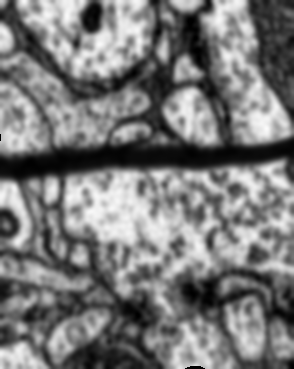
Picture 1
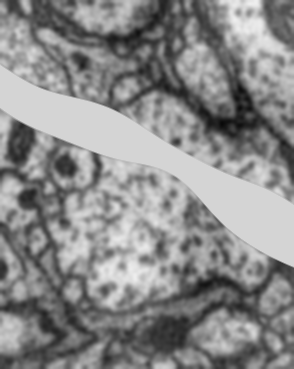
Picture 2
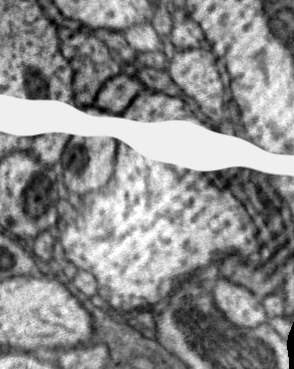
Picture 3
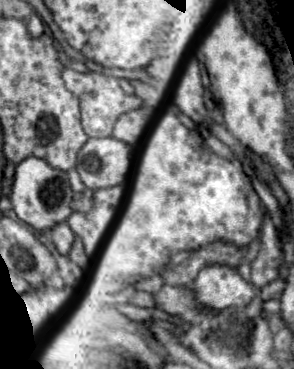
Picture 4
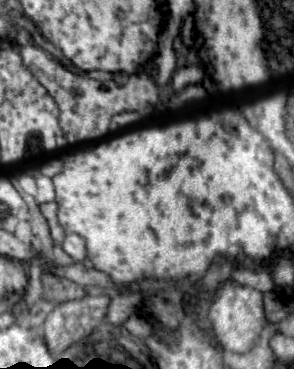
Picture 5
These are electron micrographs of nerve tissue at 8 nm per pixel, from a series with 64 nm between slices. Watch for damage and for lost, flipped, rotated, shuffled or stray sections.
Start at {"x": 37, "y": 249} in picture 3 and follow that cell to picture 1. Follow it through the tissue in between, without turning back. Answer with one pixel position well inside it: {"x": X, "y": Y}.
{"x": 52, "y": 183}

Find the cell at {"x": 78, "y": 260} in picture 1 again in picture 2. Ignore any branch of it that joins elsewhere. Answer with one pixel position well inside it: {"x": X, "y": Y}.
{"x": 73, "y": 291}

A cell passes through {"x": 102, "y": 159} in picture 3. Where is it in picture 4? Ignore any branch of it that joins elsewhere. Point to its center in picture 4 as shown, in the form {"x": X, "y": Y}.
{"x": 103, "y": 163}

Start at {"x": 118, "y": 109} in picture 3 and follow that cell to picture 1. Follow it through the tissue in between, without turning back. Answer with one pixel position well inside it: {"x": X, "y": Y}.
{"x": 127, "y": 133}

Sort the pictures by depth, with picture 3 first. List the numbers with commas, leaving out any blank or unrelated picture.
3, 4, 2, 5, 1

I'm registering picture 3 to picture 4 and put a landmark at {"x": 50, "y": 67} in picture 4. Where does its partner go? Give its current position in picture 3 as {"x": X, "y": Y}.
{"x": 37, "y": 36}

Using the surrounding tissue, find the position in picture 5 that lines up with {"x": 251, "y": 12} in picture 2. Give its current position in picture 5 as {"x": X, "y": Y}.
{"x": 246, "y": 54}

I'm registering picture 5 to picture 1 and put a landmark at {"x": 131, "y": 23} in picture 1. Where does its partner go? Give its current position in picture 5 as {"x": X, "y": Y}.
{"x": 136, "y": 20}

